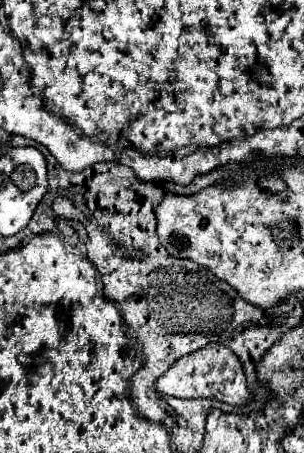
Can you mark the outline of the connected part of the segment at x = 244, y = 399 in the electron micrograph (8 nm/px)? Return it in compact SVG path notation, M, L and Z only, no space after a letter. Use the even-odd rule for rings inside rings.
M208 345L204 349L198 349L190 355L180 357L158 381L156 387L160 393L170 395L170 397L180 397L180 399L218 399L228 405L238 405L244 407L254 401L252 391L248 389L246 375L242 369L242 363L238 361L236 355L232 355L230 349L222 345Z

